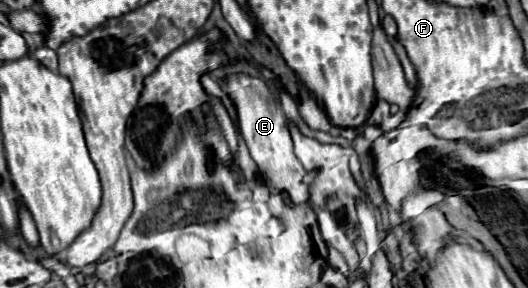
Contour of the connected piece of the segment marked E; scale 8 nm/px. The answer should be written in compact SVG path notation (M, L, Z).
M228 74L224 78L224 92L228 94L228 98L236 108L240 132L248 144L250 156L258 164L264 184L270 190L284 190L284 194L290 196L290 202L292 202L292 196L302 196L304 198L302 202L308 202L308 188L304 188L302 184L302 176L306 170L302 168L302 164L294 154L292 138L286 126L286 116L280 104L270 94L266 82L262 78L254 78L248 74Z

